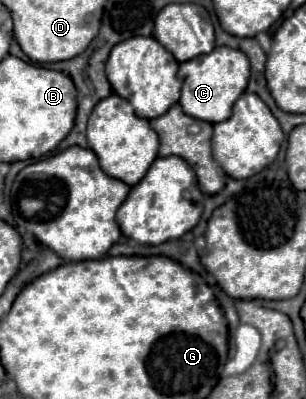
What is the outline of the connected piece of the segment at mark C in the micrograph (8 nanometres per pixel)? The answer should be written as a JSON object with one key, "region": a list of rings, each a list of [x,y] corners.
{"region":[[[215,47],[207,55],[199,55],[197,59],[181,63],[177,77],[183,79],[183,89],[181,89],[181,99],[179,99],[183,111],[207,123],[219,123],[219,121],[229,119],[233,103],[239,99],[239,95],[247,87],[249,59],[239,49]]]}

